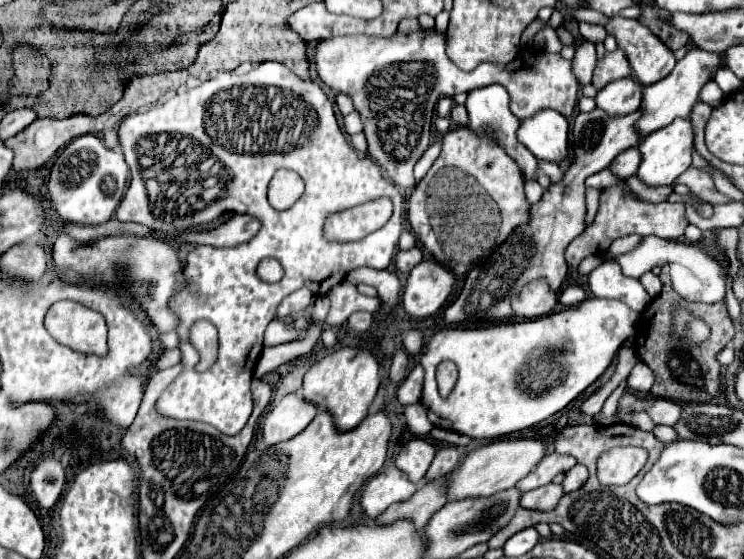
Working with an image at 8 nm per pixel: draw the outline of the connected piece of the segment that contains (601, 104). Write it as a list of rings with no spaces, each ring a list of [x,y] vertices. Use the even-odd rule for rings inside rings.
[[[617,79],[609,85],[605,85],[597,95],[595,103],[601,111],[605,111],[611,117],[629,115],[639,109],[641,105],[641,83],[631,79]]]

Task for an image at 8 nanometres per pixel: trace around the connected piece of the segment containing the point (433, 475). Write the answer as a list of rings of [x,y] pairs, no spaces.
[[[443,447],[443,449],[437,451],[437,455],[435,455],[425,479],[427,481],[441,479],[441,477],[449,475],[455,469],[457,463],[459,463],[459,451],[455,447]]]

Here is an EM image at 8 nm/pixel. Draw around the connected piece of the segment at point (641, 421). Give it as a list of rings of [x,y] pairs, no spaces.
[[[637,411],[637,413],[633,413],[633,417],[631,417],[631,425],[639,427],[639,429],[645,429],[645,431],[651,431],[651,429],[655,427],[655,423],[649,419],[649,415],[647,415],[645,411]]]

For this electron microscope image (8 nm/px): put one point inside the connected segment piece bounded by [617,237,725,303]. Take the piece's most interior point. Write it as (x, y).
(695, 276)

